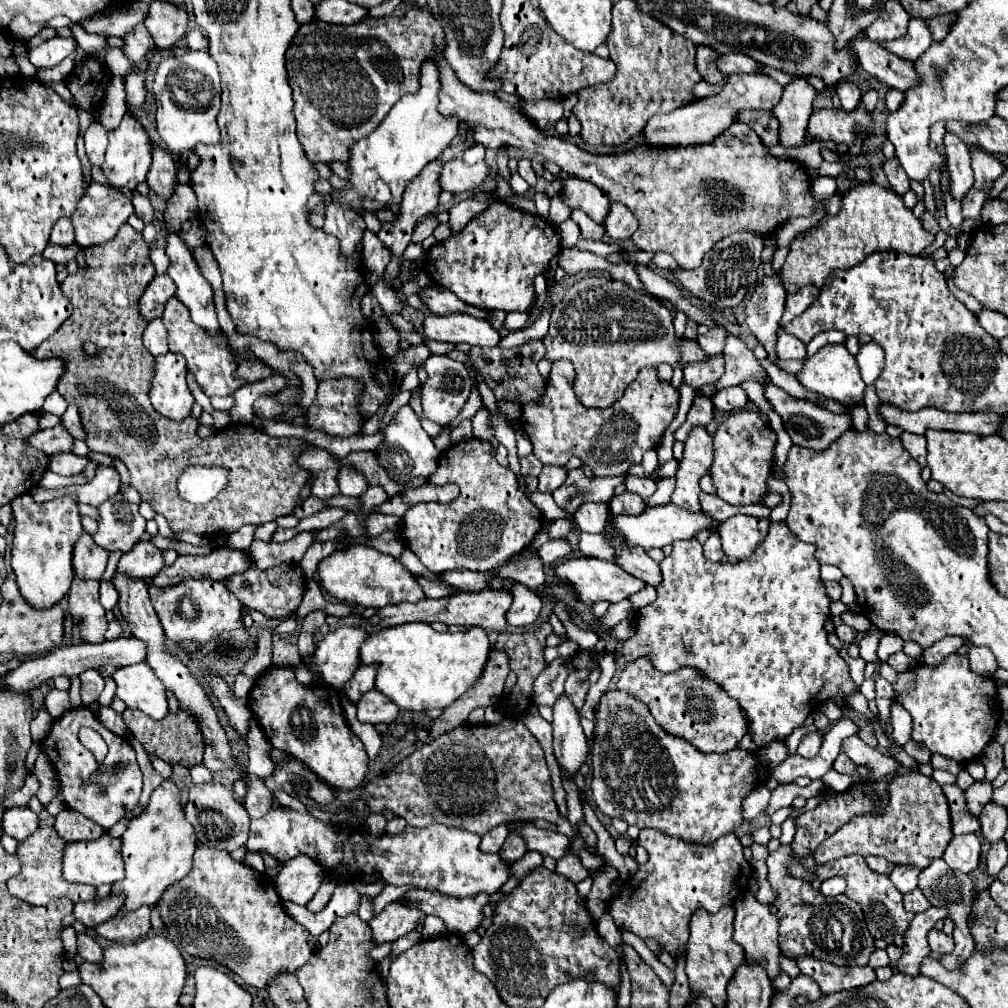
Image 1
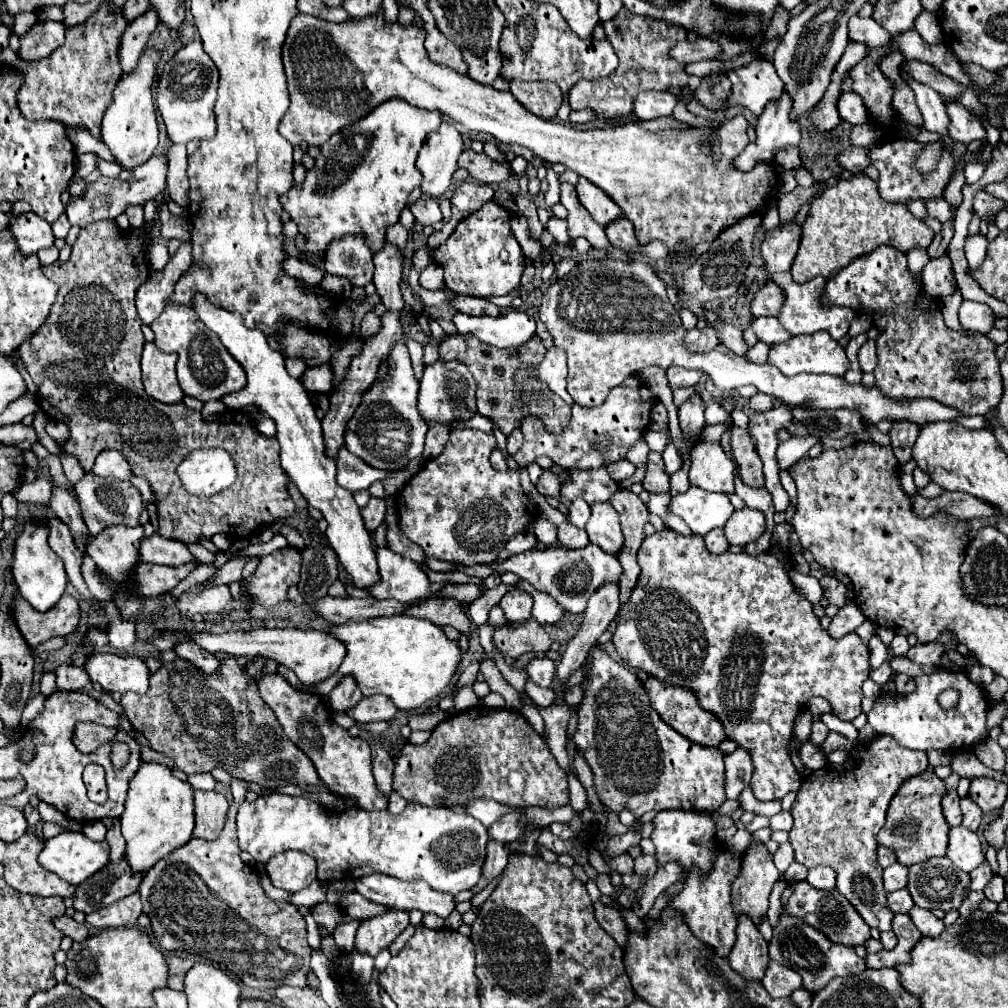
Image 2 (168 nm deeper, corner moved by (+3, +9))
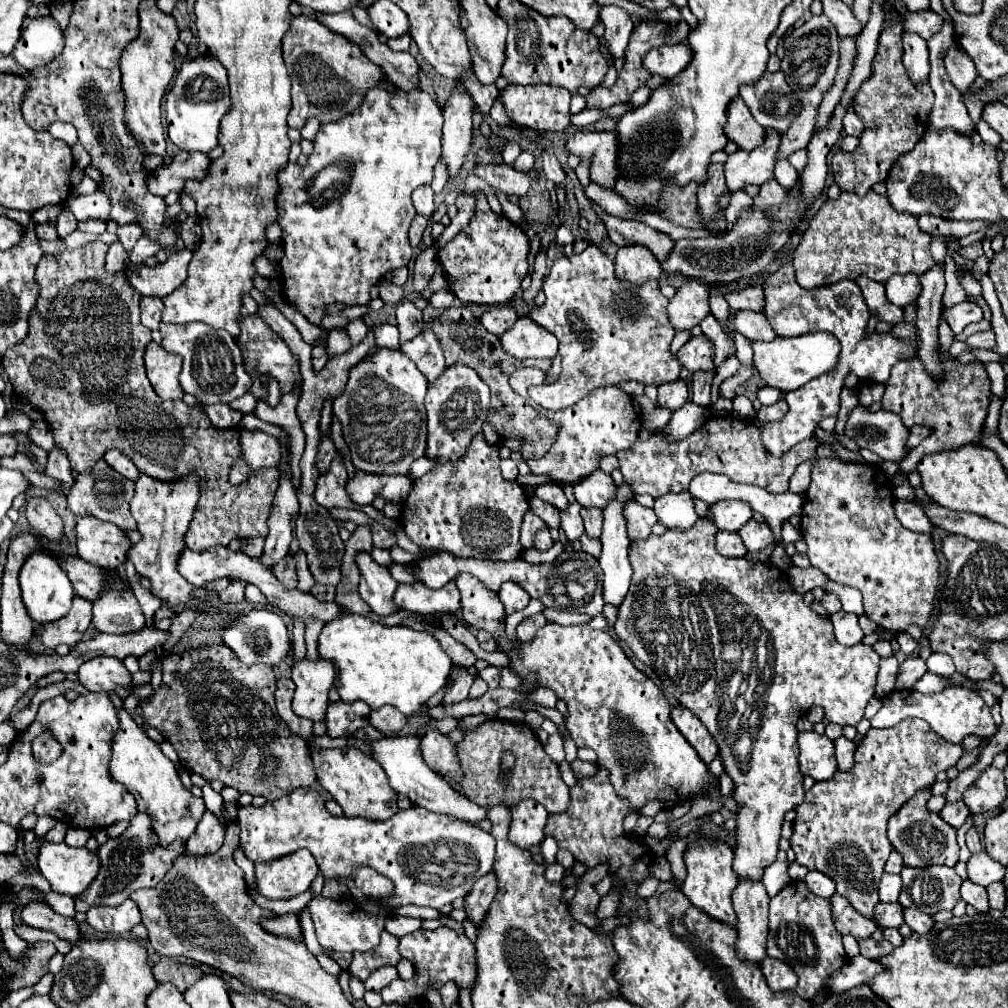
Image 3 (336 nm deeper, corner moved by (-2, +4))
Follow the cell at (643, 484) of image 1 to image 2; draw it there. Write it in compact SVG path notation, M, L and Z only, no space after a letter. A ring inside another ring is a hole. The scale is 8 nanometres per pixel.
M616 460L616 462L608 464L606 470L608 470L610 476L620 484L620 482L624 482L626 478L630 478L630 476L636 472L636 466L634 466L632 462L628 462L628 460Z

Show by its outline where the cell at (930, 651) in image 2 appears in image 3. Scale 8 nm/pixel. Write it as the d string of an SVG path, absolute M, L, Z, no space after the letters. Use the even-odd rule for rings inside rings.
M907 657L899 665L899 675L897 675L897 689L911 689L911 685L921 679L927 673L927 665L921 657Z

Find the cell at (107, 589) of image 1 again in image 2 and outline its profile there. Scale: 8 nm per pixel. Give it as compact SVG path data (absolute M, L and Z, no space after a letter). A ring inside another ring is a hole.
M110 602L108 604L112 622L110 622L110 630L108 630L108 638L110 638L110 646L116 650L128 650L136 644L136 632L134 632L134 624L128 620L120 620L116 606Z

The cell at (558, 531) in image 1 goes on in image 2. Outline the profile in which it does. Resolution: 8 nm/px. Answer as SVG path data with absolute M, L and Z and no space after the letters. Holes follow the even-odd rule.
M538 518L538 520L536 520L534 532L536 532L538 540L540 540L542 544L546 544L546 546L552 546L552 544L556 542L556 526L550 524L550 522L544 520L544 518Z

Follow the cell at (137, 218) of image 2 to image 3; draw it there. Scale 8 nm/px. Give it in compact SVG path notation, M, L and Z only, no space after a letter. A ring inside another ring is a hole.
M125 223L125 225L121 225L119 229L117 229L117 235L119 235L119 239L121 239L121 243L123 243L123 247L127 249L127 251L131 251L133 249L133 245L135 245L135 241L141 237L141 225L139 223Z

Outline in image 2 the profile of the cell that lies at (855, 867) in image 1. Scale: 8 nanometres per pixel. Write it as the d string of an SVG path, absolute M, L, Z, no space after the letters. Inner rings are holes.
M876 734L872 740L856 744L848 752L848 762L842 766L826 764L820 768L820 772L812 772L802 780L802 788L796 796L796 802L790 810L794 818L794 828L790 830L790 844L796 852L796 862L804 864L806 868L812 866L830 866L836 870L836 890L856 908L856 912L866 920L870 928L892 930L892 918L894 914L888 910L886 904L886 892L882 886L882 868L876 862L876 834L884 826L886 810L892 800L892 796L898 792L900 784L908 778L922 774L928 768L928 756L920 750L904 748L902 744L896 744L894 736L888 734Z

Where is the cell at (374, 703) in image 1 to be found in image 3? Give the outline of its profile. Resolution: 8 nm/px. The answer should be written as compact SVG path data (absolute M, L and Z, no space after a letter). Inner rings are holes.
M385 705L381 709L373 709L367 719L369 719L369 725L373 725L377 731L381 731L385 735L399 733L403 729L403 725L407 723L407 717L389 705Z

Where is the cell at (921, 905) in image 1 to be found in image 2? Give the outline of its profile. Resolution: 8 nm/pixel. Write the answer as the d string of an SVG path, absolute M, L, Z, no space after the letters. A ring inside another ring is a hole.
M906 888L888 894L888 908L890 908L894 914L906 914L912 906L914 906L914 902L912 902L912 896L908 894Z

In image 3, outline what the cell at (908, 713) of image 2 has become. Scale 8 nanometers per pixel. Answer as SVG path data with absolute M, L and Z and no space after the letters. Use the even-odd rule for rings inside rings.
M951 685L939 693L933 695L923 695L917 691L893 691L887 697L881 699L881 709L877 711L877 715L871 719L873 727L885 729L885 727L893 727L897 723L901 723L901 719L907 717L919 717L923 721L929 723L929 727L943 737L947 743L961 743L967 735L979 735L979 737L991 737L997 729L993 723L993 717L989 713L989 707L983 703L983 699L959 685Z

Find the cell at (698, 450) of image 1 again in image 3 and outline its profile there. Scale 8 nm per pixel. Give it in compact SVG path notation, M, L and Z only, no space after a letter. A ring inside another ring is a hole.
M695 373L693 375L691 401L695 405L699 405L699 407L711 405L711 383L713 383L713 373Z

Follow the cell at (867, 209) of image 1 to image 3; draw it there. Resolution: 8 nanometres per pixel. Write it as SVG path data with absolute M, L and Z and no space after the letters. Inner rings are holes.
M869 189L865 197L857 197L855 193L841 193L835 201L825 201L823 207L815 213L811 219L807 231L801 237L801 243L797 245L793 253L793 267L797 275L797 283L803 289L813 289L819 285L827 285L841 279L857 279L859 275L865 275L869 279L885 283L895 273L925 273L935 265L931 251L929 251L931 235L921 231L917 225L917 219L909 213L897 213L885 195L875 193Z

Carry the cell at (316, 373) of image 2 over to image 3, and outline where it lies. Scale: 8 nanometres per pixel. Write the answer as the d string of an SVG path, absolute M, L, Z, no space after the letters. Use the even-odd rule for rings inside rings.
M353 319L349 325L347 325L347 333L349 333L349 339L351 339L351 347L357 347L361 343L361 339L367 335L367 325L363 319Z

